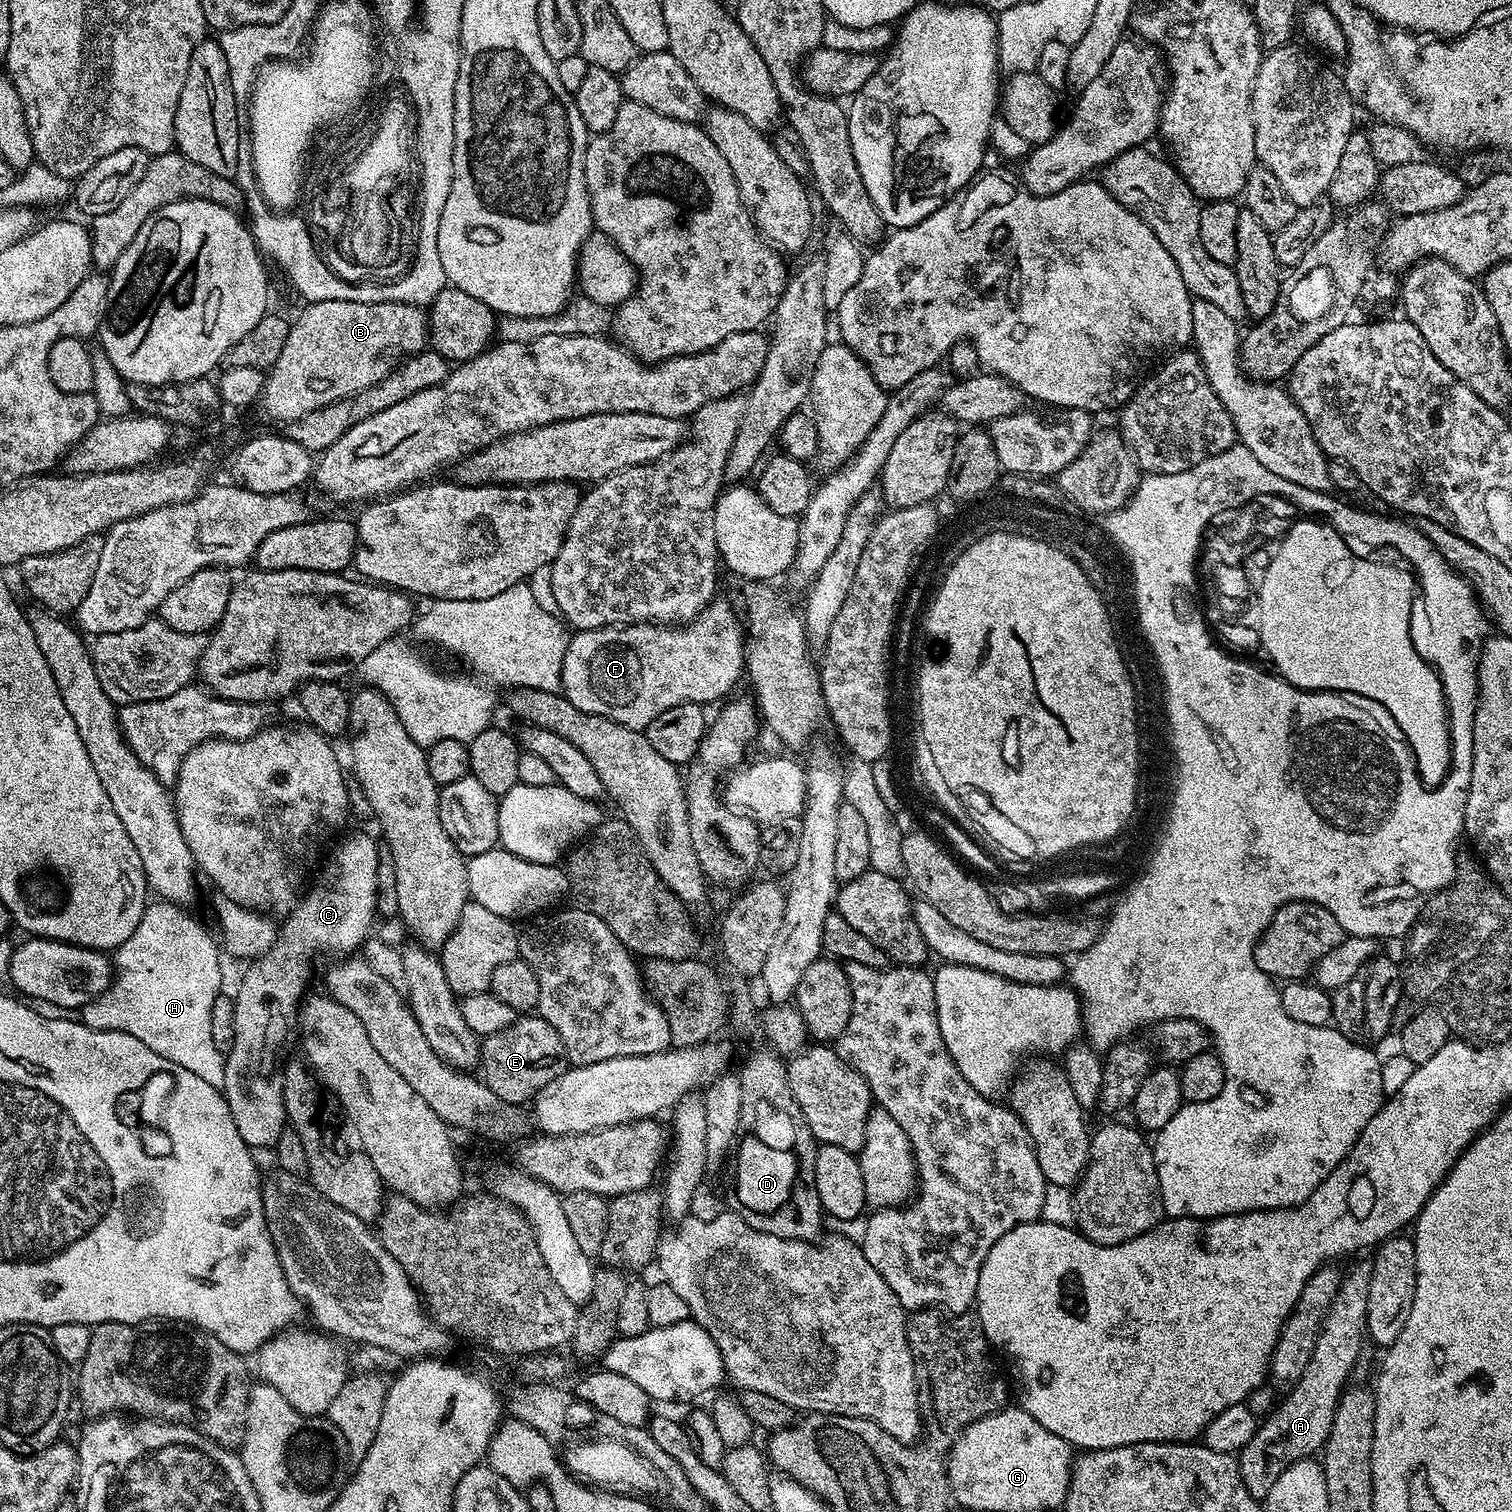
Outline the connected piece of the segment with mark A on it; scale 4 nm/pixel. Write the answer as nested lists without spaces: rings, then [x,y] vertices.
[[[1371,1263],[1356,1264],[1340,1281],[1340,1289],[1334,1298],[1334,1302],[1328,1308],[1328,1317],[1322,1322],[1320,1333],[1314,1346],[1314,1354],[1310,1354],[1310,1362],[1302,1374],[1300,1380],[1291,1385],[1292,1393],[1284,1401],[1275,1405],[1274,1411],[1267,1417],[1268,1421],[1261,1423],[1257,1427],[1254,1438],[1238,1453],[1238,1463],[1242,1482],[1246,1490],[1255,1500],[1265,1501],[1270,1494],[1270,1488],[1277,1482],[1278,1476],[1282,1474],[1292,1463],[1300,1459],[1315,1457],[1323,1449],[1324,1443],[1328,1441],[1328,1435],[1334,1422],[1336,1407],[1340,1405],[1340,1394],[1348,1375],[1352,1372],[1352,1367],[1360,1360],[1360,1343],[1366,1340],[1368,1323],[1366,1322],[1366,1302],[1368,1301],[1368,1291],[1370,1290],[1370,1274],[1372,1273]]]

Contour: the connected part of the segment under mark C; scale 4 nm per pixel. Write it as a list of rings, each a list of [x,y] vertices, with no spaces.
[[[360,832],[352,836],[332,857],[324,868],[324,873],[316,880],[312,889],[303,893],[296,907],[288,913],[279,929],[274,946],[266,950],[266,954],[256,957],[247,965],[240,985],[234,991],[234,1046],[226,1054],[226,1078],[224,1079],[224,1101],[230,1106],[230,1114],[234,1114],[234,1126],[238,1126],[238,1134],[253,1150],[271,1149],[278,1142],[286,1127],[284,1114],[284,1081],[278,1071],[281,1063],[280,1051],[287,1044],[297,1043],[298,1025],[302,1001],[309,991],[308,979],[312,976],[312,955],[315,952],[329,952],[332,958],[340,958],[361,947],[368,940],[372,931],[372,919],[377,919],[375,904],[375,886],[379,864],[378,844],[366,833]]]

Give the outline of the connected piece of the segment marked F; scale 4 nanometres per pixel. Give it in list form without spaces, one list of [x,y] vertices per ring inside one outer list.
[[[713,599],[695,620],[683,626],[622,624],[577,631],[576,636],[569,639],[562,658],[560,692],[574,702],[578,710],[586,710],[586,714],[598,714],[622,726],[641,730],[646,730],[650,722],[654,722],[658,714],[670,710],[670,706],[709,706],[715,700],[723,701],[746,672],[746,628],[737,609],[727,599],[720,599]]]

